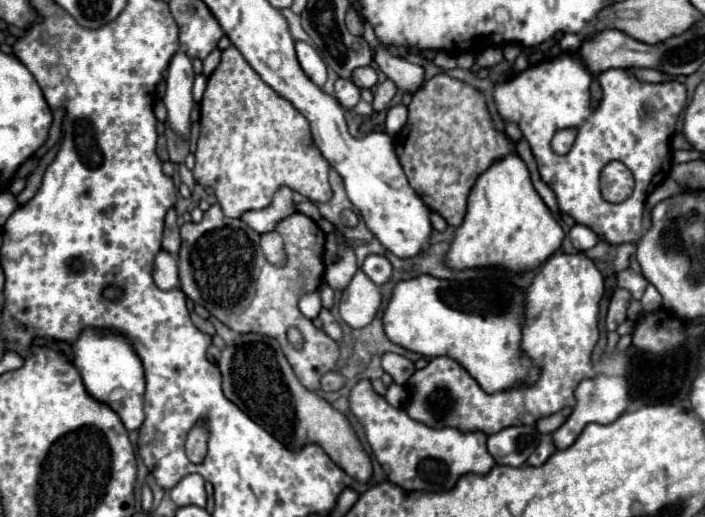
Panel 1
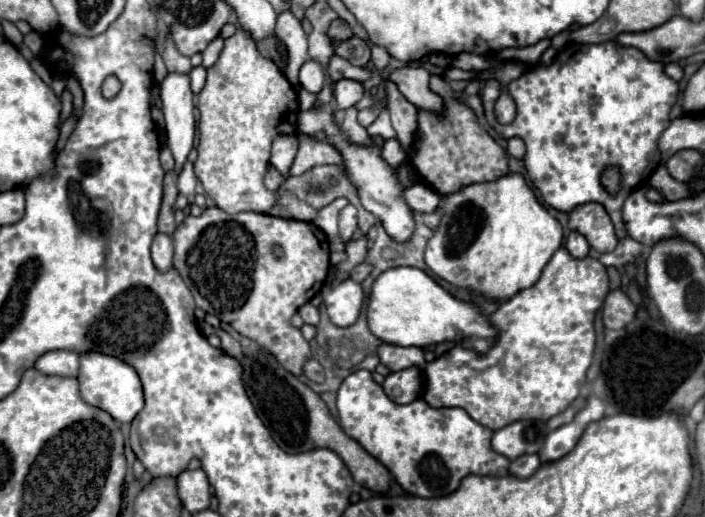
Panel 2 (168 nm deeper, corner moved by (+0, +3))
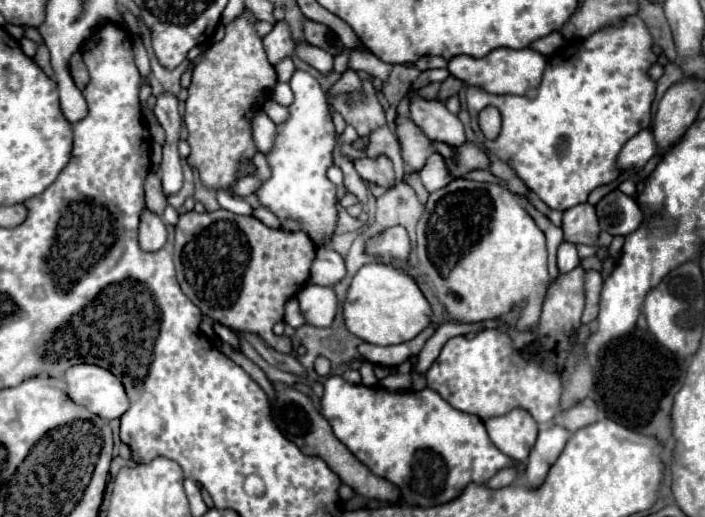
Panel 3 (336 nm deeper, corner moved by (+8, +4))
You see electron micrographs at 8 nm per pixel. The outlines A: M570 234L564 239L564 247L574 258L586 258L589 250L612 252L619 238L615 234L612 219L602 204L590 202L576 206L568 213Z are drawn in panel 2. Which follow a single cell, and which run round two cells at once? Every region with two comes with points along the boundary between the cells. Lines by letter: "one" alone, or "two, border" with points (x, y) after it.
A: two, border (571, 231), (577, 231), (591, 248)

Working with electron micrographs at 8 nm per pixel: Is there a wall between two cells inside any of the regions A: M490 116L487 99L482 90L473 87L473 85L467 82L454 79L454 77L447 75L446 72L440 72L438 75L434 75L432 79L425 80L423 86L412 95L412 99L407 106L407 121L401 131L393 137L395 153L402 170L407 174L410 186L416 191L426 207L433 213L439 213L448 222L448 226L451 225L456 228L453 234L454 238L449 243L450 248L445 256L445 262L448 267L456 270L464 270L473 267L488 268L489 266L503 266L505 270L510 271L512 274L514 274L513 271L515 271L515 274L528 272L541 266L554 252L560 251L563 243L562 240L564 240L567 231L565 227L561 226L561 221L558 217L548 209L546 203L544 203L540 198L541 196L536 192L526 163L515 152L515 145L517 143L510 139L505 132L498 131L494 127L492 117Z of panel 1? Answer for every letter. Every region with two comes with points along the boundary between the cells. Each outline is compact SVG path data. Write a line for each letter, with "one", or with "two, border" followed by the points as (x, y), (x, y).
A: two, border (514, 152), (512, 151), (498, 158), (475, 181), (467, 197), (465, 215), (457, 228)

